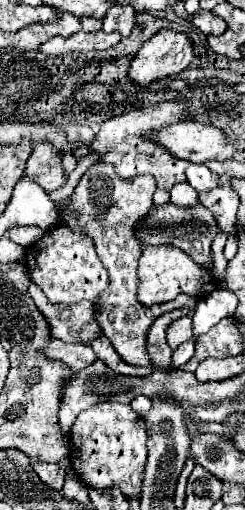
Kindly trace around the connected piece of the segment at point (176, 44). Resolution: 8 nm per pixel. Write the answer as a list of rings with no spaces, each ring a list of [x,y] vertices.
[[[175,31],[155,33],[131,61],[129,77],[133,83],[145,87],[155,79],[177,75],[189,67],[193,59],[193,45],[187,35]]]

